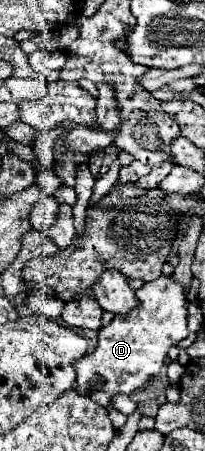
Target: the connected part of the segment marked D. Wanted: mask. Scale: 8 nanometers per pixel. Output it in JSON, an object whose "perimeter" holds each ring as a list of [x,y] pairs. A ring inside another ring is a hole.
{"perimeter":[[[161,275],[161,279],[149,281],[141,289],[137,289],[135,295],[139,299],[139,305],[127,315],[115,315],[109,325],[101,327],[97,349],[75,363],[75,389],[83,395],[89,395],[105,409],[111,407],[113,395],[131,395],[135,389],[143,387],[151,379],[151,375],[159,373],[167,359],[169,347],[177,345],[189,335],[185,285]]]}

